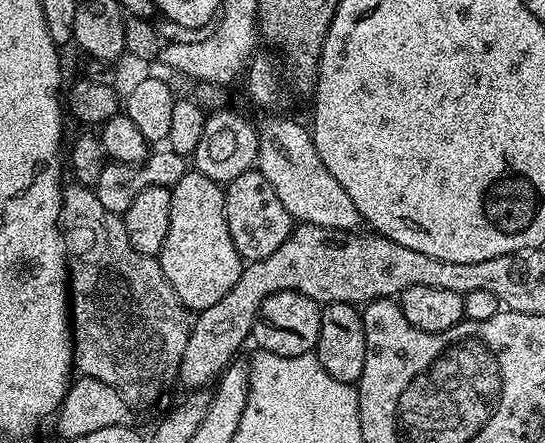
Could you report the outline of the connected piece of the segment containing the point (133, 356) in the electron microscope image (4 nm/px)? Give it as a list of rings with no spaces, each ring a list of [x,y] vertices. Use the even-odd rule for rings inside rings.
[[[77,182],[64,184],[60,227],[64,229],[64,243],[68,245],[70,319],[74,335],[74,364],[79,375],[98,378],[98,382],[114,386],[129,405],[154,403],[163,394],[164,387],[180,375],[182,354],[188,341],[184,305],[178,294],[174,294],[170,282],[166,282],[159,259],[138,254],[138,250],[130,246],[130,234],[126,234],[123,219],[106,210],[91,187]]]

